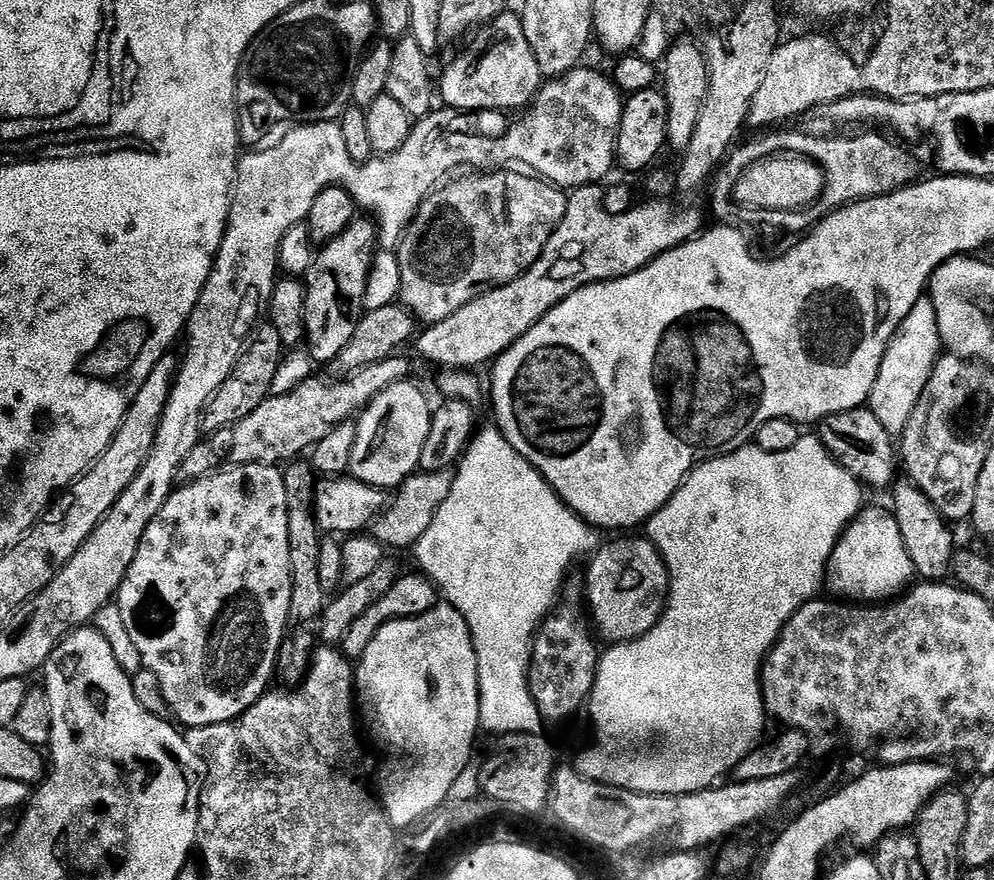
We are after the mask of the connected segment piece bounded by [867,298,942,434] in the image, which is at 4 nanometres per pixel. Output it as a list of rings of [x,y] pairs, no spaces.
[[[921,298],[910,310],[910,314],[902,318],[894,338],[888,343],[882,366],[878,366],[878,378],[874,378],[874,390],[868,395],[867,407],[872,409],[874,418],[878,418],[878,422],[882,422],[888,432],[903,433],[906,422],[910,422],[910,414],[914,414],[914,406],[918,406],[918,398],[922,398],[922,390],[926,390],[926,382],[930,382],[934,366],[940,361],[941,355],[938,314],[931,299]]]

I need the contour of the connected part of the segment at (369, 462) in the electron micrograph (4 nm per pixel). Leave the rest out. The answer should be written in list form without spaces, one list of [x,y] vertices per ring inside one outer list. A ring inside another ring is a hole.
[[[412,383],[391,384],[359,413],[350,472],[364,484],[396,490],[420,467],[434,408],[428,405],[423,390]]]

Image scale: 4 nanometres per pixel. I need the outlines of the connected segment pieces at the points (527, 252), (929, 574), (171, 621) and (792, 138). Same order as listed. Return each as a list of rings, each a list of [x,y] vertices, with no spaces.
[[[492,170],[487,174],[472,175],[476,176],[457,184],[445,183],[427,196],[398,249],[402,270],[399,303],[424,326],[450,318],[450,314],[462,310],[466,302],[474,302],[474,298],[485,296],[490,290],[506,286],[530,270],[568,209],[568,196],[561,189],[527,171]]]
[[[907,478],[895,481],[891,489],[892,504],[891,511],[898,522],[898,530],[902,530],[902,542],[906,542],[906,554],[910,554],[912,571],[921,581],[940,582],[945,579],[944,575],[952,572],[952,532],[940,511],[922,494],[917,484]]]
[[[237,464],[224,466],[221,472],[213,471],[200,480],[181,483],[170,494],[162,510],[158,510],[154,522],[146,526],[146,534],[142,534],[138,554],[134,554],[134,562],[130,562],[130,570],[126,570],[124,580],[120,584],[118,603],[122,610],[122,618],[126,622],[126,630],[130,633],[130,639],[133,640],[134,646],[138,646],[141,665],[154,674],[158,674],[158,682],[162,682],[162,694],[166,694],[169,713],[185,729],[189,729],[214,726],[218,722],[233,720],[235,716],[240,716],[250,706],[254,706],[254,702],[269,691],[268,683],[273,683],[276,659],[290,628],[288,615],[291,593],[290,534],[288,533],[284,473],[279,467],[270,464]]]
[[[784,130],[765,131],[763,134],[757,135],[760,136],[757,138],[757,140],[752,140],[749,142],[749,144],[741,143],[739,146],[733,147],[732,151],[728,153],[724,163],[721,164],[719,168],[717,168],[715,177],[710,184],[710,189],[712,188],[712,212],[714,215],[717,216],[718,219],[720,219],[717,221],[720,222],[727,221],[724,219],[726,219],[728,216],[728,200],[730,204],[730,201],[733,199],[734,193],[736,191],[736,183],[744,177],[745,172],[747,172],[748,169],[751,168],[753,164],[758,164],[762,160],[775,157],[777,154],[795,154],[797,156],[806,156],[808,157],[809,160],[813,160],[815,164],[819,164],[820,169],[824,171],[824,175],[826,177],[826,183],[824,185],[824,194],[822,197],[822,204],[825,204],[826,206],[825,209],[828,210],[843,208],[844,205],[851,204],[857,200],[869,200],[870,198],[874,198],[875,196],[888,196],[890,193],[898,191],[898,189],[900,188],[908,187],[909,184],[913,183],[913,181],[915,181],[917,177],[921,175],[921,173],[919,174],[920,172],[919,162],[916,161],[915,158],[912,157],[911,154],[908,153],[907,150],[904,149],[902,145],[895,144],[895,142],[896,143],[900,143],[900,142],[897,142],[895,139],[893,139],[891,135],[888,135],[889,136],[888,137],[888,136],[883,136],[883,134],[880,132],[876,132],[880,130],[864,130],[861,131],[864,132],[861,134],[861,136],[848,136],[852,134],[816,134],[820,136],[807,136],[807,134],[804,132],[780,132],[780,131],[784,131]]]

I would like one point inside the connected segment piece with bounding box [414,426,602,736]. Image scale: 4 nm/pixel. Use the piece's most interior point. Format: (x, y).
(504, 532)

